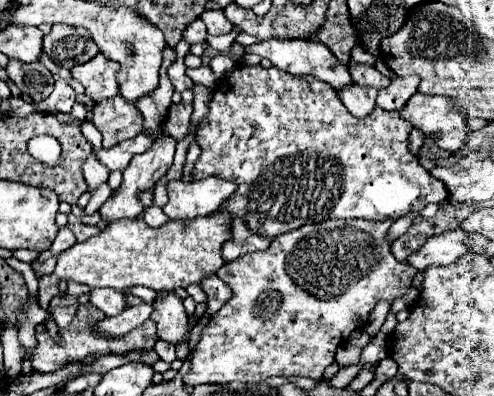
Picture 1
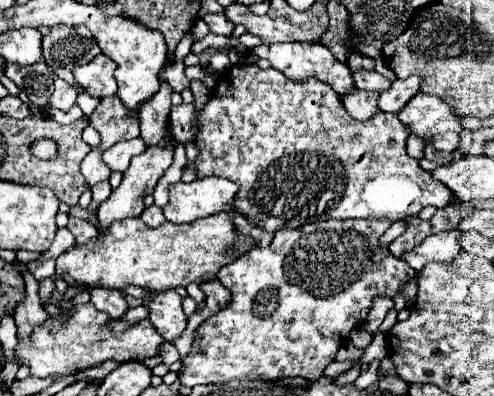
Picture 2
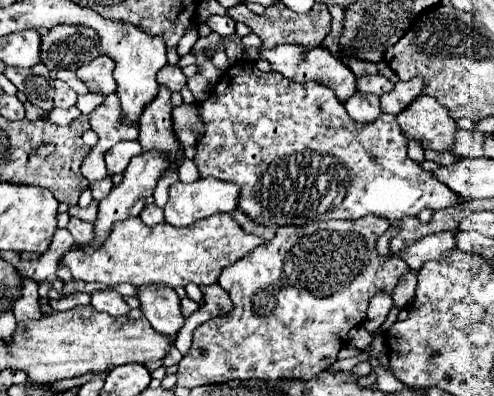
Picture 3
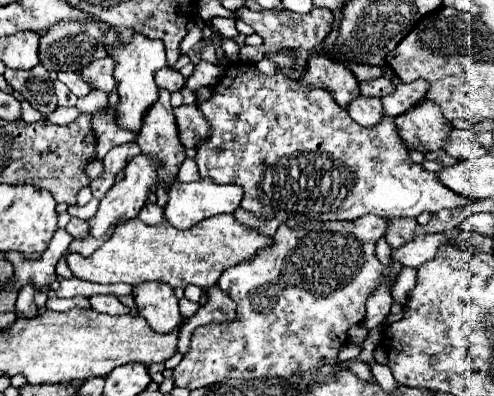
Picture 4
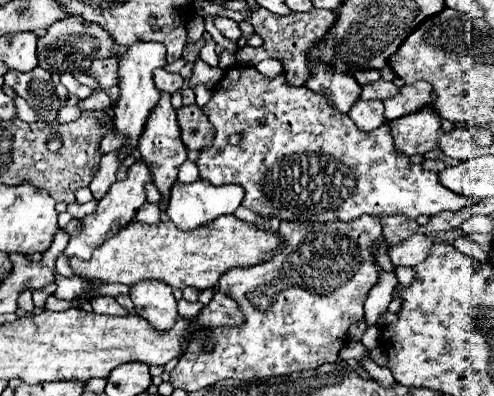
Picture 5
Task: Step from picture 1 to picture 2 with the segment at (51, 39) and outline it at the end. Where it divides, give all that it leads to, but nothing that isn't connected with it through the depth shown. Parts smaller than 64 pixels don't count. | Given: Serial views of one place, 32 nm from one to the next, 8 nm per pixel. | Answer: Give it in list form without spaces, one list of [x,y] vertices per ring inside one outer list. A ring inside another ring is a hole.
[[[52,26],[42,38],[44,62],[50,68],[74,70],[100,54],[96,38],[84,26]]]

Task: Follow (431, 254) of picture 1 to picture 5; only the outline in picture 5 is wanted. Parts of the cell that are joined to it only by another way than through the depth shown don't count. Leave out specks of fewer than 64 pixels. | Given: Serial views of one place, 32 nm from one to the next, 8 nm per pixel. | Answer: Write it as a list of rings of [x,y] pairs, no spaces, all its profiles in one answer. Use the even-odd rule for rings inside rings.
[[[414,234],[400,244],[388,246],[388,256],[394,266],[412,266],[420,264],[428,254],[428,244],[436,244],[436,240],[426,238],[424,234]]]

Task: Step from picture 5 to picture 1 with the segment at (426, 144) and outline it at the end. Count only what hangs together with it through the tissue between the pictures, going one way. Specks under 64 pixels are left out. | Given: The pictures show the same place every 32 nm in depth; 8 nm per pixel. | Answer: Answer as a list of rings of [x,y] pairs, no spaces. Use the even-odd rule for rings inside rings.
[[[416,94],[412,96],[406,106],[400,110],[400,118],[410,122],[414,128],[418,128],[424,136],[434,136],[436,138],[436,146],[448,152],[458,152],[464,144],[464,134],[468,132],[464,120],[466,114],[458,110],[458,106],[454,106],[448,98],[444,96],[426,96],[426,94]]]

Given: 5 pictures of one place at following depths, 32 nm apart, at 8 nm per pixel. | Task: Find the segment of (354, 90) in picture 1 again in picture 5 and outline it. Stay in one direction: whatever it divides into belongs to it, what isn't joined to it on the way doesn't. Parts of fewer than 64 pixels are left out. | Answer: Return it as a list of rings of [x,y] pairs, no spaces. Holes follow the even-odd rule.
[[[358,100],[358,104],[352,106],[352,110],[348,112],[348,116],[364,132],[376,130],[376,128],[380,128],[386,122],[386,118],[384,118],[384,106],[382,106],[380,100],[370,100],[370,102]]]

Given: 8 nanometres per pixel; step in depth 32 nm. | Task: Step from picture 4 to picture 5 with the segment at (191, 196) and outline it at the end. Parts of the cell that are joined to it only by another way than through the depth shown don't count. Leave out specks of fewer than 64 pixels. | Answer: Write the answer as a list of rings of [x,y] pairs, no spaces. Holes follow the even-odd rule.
[[[196,180],[192,184],[182,184],[176,182],[170,194],[170,202],[166,208],[166,214],[170,216],[170,220],[180,228],[180,230],[196,230],[202,228],[210,222],[214,222],[218,216],[224,214],[234,214],[234,210],[240,206],[242,202],[242,186],[238,184],[228,184],[228,186],[212,186],[206,184],[206,180]]]

